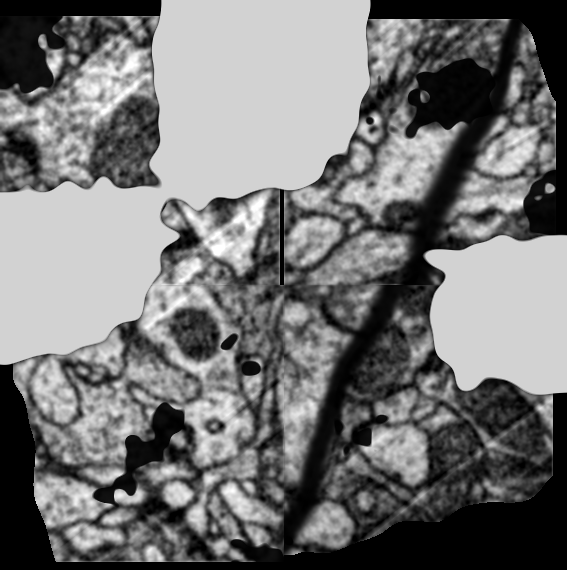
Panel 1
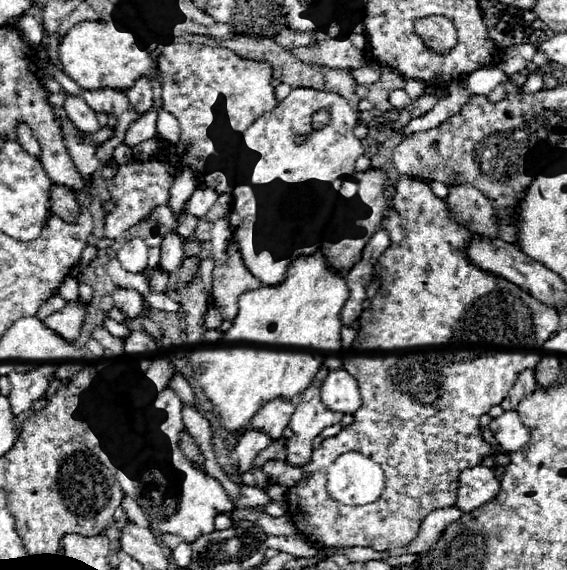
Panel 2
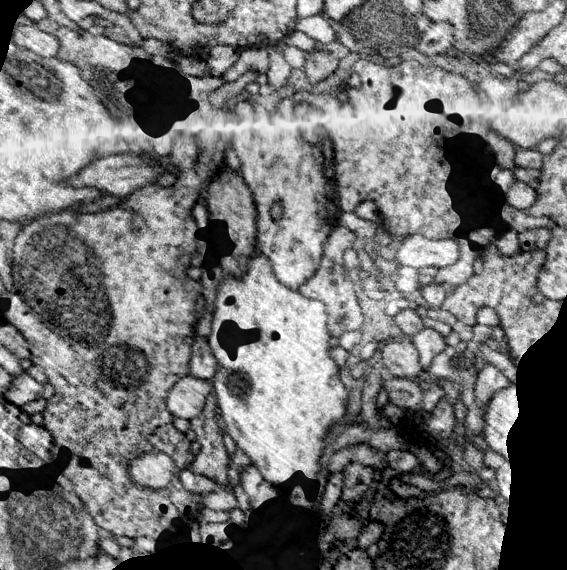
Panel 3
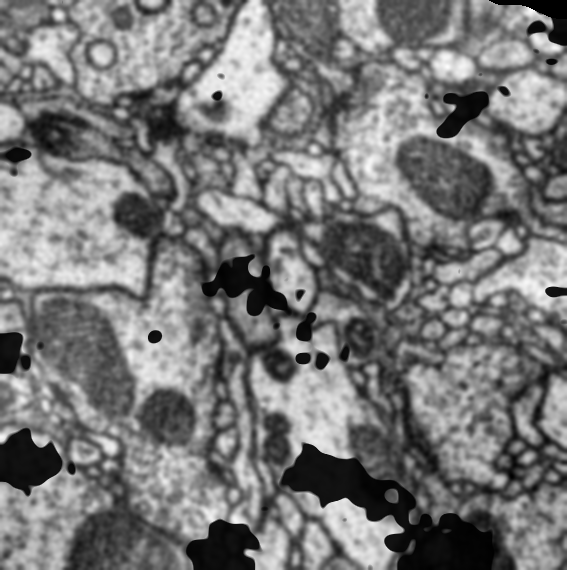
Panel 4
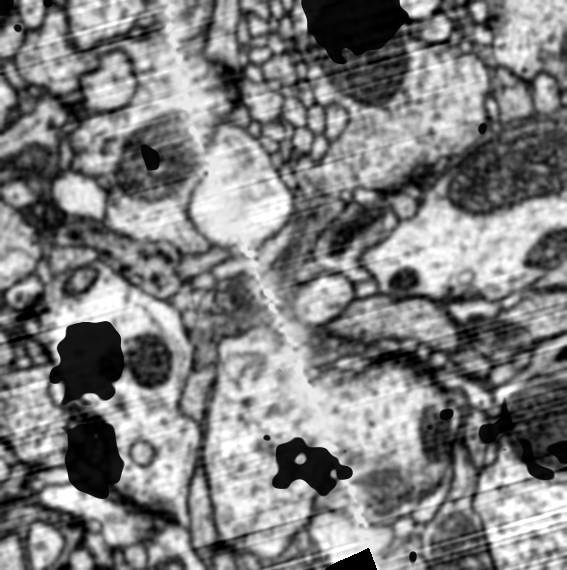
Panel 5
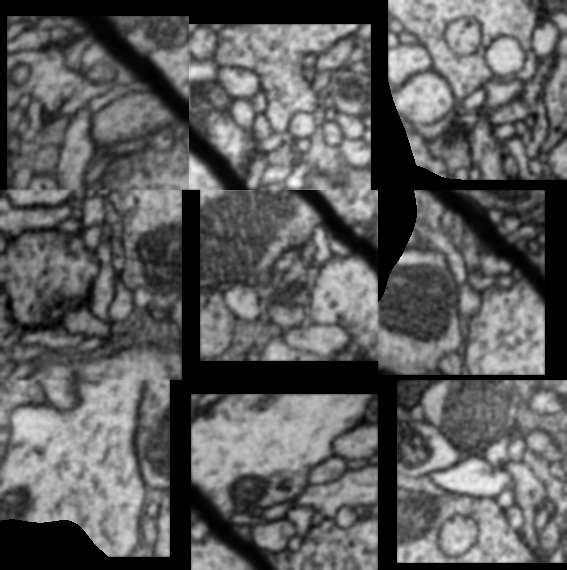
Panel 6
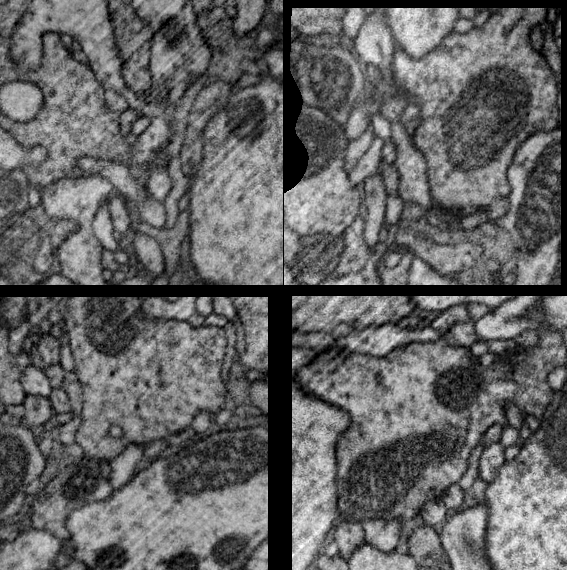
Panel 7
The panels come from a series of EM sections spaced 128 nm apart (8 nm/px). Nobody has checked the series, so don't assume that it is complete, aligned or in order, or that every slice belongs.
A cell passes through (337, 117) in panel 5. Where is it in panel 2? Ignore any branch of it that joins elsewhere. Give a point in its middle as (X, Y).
(131, 301)

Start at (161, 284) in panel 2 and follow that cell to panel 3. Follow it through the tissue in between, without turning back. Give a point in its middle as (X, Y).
(410, 322)

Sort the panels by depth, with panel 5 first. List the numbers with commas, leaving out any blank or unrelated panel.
5, 1, 7, 4, 6, 3, 2

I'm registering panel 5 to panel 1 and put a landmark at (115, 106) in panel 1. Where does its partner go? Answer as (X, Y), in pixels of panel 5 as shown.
(162, 92)

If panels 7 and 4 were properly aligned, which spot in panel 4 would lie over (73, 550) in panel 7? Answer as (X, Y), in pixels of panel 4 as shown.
(292, 342)

